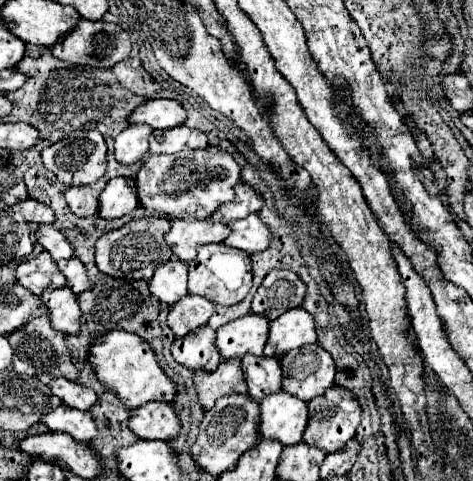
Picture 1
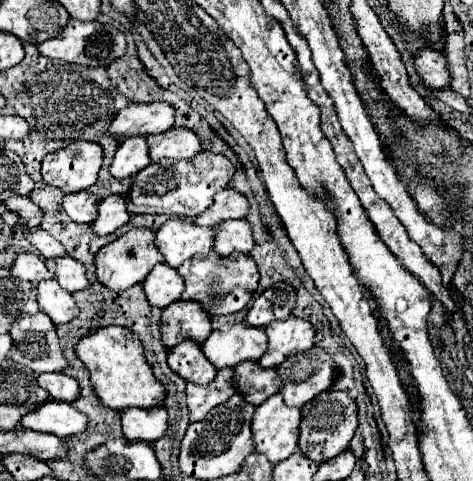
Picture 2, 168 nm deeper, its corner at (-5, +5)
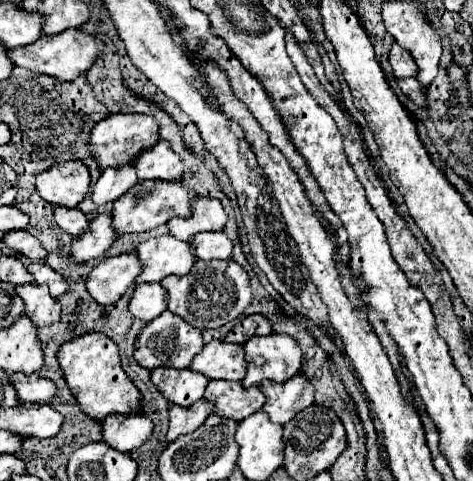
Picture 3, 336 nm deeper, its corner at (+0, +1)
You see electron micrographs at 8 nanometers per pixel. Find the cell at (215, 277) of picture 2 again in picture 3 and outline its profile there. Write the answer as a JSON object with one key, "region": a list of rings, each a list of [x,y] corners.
{"region":[[[232,259],[226,261],[196,261],[184,277],[170,275],[160,281],[168,291],[168,309],[198,329],[218,329],[234,321],[252,301],[250,281],[246,271]]]}

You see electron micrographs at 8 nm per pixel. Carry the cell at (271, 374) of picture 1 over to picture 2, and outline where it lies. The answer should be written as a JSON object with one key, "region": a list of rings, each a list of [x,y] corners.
{"region":[[[243,361],[235,367],[233,375],[239,393],[251,405],[261,405],[273,393],[279,393],[283,381],[275,369],[265,369],[259,361]]]}

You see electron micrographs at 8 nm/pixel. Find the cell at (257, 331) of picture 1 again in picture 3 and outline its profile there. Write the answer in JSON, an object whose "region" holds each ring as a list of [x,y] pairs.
{"region":[[[212,341],[192,359],[190,369],[202,373],[208,379],[242,381],[246,375],[246,363],[242,357],[242,345],[230,345],[226,341]]]}

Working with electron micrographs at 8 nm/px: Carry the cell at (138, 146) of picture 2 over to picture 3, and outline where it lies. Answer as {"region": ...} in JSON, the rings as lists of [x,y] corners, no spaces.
{"region":[[[126,165],[126,169],[106,169],[98,183],[92,187],[90,197],[96,205],[104,205],[108,201],[116,201],[118,197],[122,197],[134,183],[138,181],[138,177],[134,177],[134,167]]]}

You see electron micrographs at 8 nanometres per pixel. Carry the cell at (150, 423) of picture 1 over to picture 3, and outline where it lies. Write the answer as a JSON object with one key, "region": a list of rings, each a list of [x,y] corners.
{"region":[[[140,413],[128,415],[128,417],[124,417],[124,415],[110,415],[110,417],[106,417],[102,421],[102,441],[106,445],[110,445],[112,449],[122,451],[122,453],[128,453],[128,451],[140,447],[150,437],[150,433],[152,433],[152,421],[148,417],[144,417],[144,415],[140,415]]]}

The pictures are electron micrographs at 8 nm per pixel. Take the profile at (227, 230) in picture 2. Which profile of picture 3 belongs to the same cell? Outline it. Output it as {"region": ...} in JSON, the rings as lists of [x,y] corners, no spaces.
{"region":[[[196,233],[190,239],[192,253],[198,259],[212,261],[212,259],[230,259],[232,253],[232,241],[226,237],[226,233]]]}

